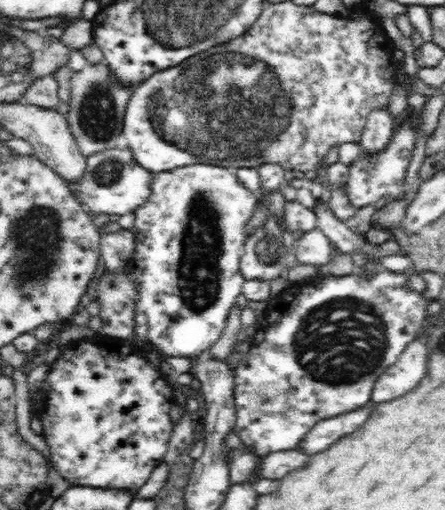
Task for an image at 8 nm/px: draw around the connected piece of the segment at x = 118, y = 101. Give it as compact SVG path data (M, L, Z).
M103 59L97 64L89 64L70 79L69 112L65 114L70 132L73 134L81 153L88 157L96 151L115 147L126 147L127 138L123 134L124 114L128 107L133 87L121 84Z

